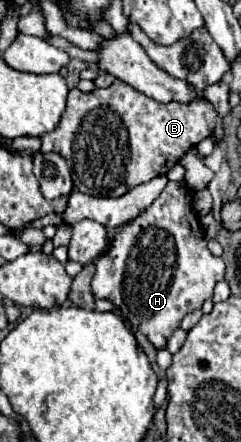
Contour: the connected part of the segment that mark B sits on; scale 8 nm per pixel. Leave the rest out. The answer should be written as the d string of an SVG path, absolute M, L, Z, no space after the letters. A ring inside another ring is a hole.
M116 79L116 85L110 85L108 89L96 89L92 93L82 93L78 89L72 89L68 93L68 105L64 113L64 121L60 121L60 129L54 129L52 133L46 133L42 137L42 153L60 153L74 179L74 187L80 193L92 195L92 197L122 197L130 189L168 173L180 157L194 145L198 145L202 139L206 139L214 125L216 125L216 111L208 101L192 101L192 105L176 105L176 103L158 103L134 89L132 85Z

